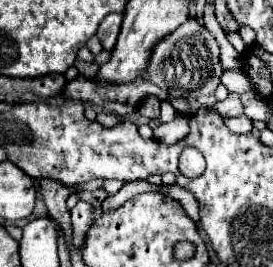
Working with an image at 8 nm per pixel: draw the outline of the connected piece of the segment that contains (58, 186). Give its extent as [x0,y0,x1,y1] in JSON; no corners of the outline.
[38,179,74,241]

